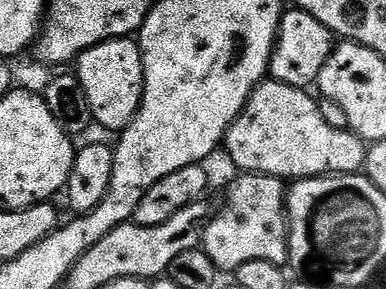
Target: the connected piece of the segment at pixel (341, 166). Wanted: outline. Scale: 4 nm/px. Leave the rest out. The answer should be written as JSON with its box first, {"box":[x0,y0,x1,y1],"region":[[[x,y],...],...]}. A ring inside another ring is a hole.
{"box":[226,80,366,180],"region":[[[265,80],[257,86],[251,96],[248,97],[248,102],[244,105],[244,110],[236,117],[236,122],[233,124],[226,135],[226,147],[228,146],[228,154],[232,157],[232,162],[237,166],[237,171],[247,172],[250,174],[269,174],[275,178],[285,180],[299,180],[301,178],[319,178],[325,174],[359,174],[366,166],[366,143],[363,138],[357,134],[353,134],[351,130],[339,130],[338,128],[330,128],[330,124],[326,124],[326,120],[320,111],[320,103],[314,97],[308,95],[307,89],[299,86],[287,86],[275,80]]]}

